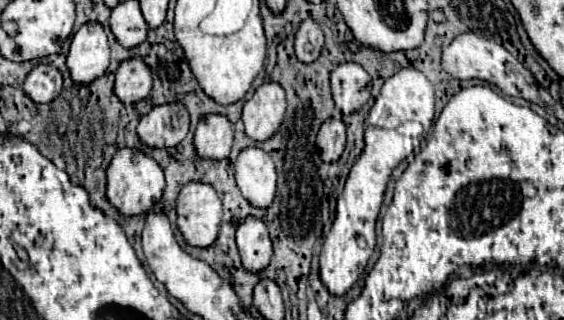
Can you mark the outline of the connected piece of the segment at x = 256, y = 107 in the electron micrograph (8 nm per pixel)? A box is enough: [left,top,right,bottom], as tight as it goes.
[242,84,286,142]

